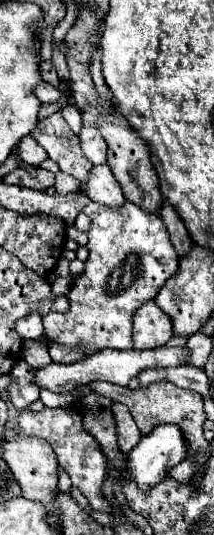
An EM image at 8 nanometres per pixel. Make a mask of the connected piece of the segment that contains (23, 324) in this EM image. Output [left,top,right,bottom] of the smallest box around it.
[16,312,44,340]

